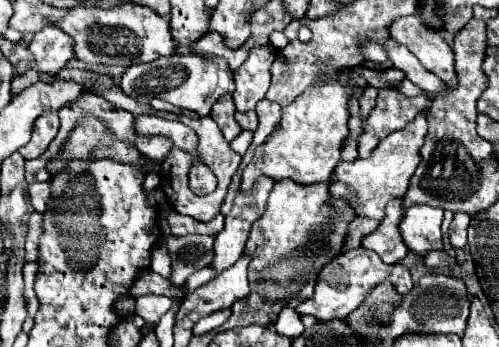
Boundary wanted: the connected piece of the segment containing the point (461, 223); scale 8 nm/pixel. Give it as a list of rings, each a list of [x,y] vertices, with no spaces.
[[[454,214],[454,220],[450,224],[450,242],[454,248],[464,248],[466,246],[466,230],[470,224],[468,214]]]

